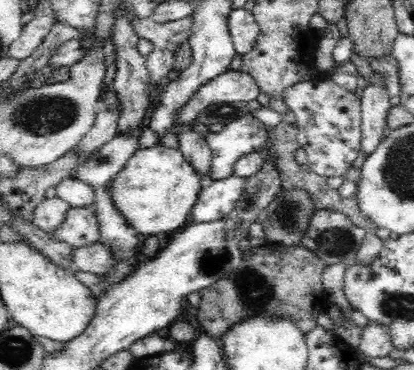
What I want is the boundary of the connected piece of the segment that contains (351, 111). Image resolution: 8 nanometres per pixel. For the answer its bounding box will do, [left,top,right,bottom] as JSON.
[283,76,361,178]

